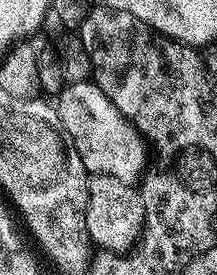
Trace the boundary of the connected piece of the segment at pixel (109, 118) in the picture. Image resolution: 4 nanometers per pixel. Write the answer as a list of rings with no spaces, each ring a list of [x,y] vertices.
[[[93,80],[71,84],[57,94],[56,121],[63,133],[70,138],[84,163],[87,174],[115,177],[129,182],[130,161],[142,153],[144,137],[137,126],[133,125],[117,107],[100,91]]]

